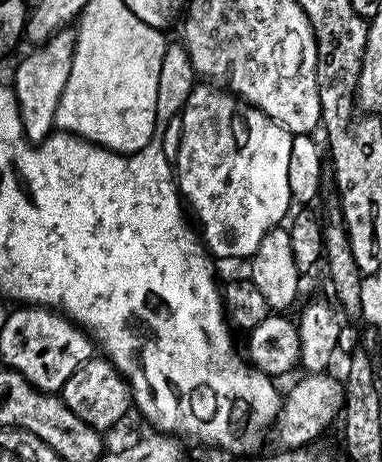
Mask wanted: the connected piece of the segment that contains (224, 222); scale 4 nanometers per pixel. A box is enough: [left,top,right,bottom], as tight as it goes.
[176,84,292,260]

